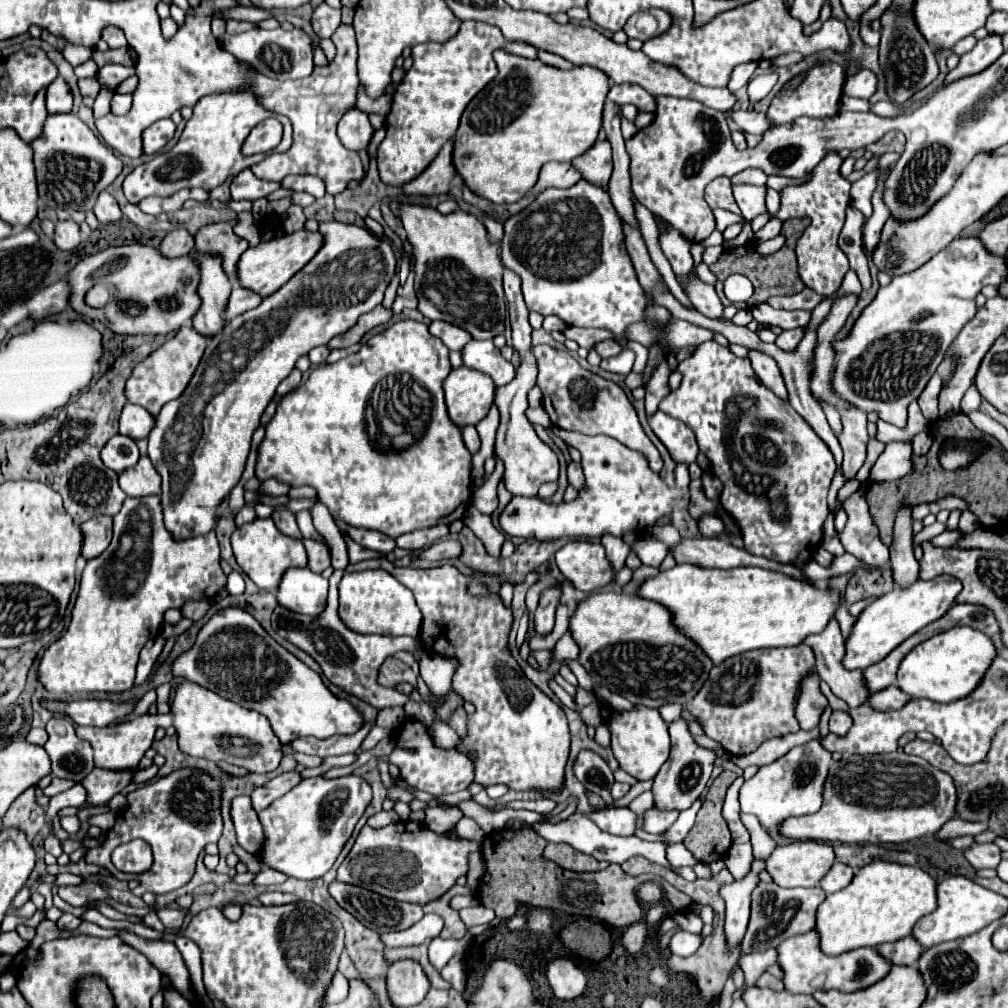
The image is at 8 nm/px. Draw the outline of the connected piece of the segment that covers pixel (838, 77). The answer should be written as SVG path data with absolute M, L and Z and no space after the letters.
M824 63L822 67L814 67L810 69L810 73L806 75L804 83L796 89L796 91L786 91L786 93L778 93L766 113L766 117L770 119L770 125L786 125L786 123L794 123L794 119L798 117L816 117L816 119L826 119L826 117L834 117L838 113L840 107L840 97L842 97L842 87L844 87L844 71L838 63Z

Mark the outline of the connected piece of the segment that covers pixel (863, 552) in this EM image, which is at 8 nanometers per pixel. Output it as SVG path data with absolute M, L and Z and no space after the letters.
M856 491L852 497L848 497L842 503L842 507L848 513L846 529L840 533L840 541L844 549L850 555L858 557L872 571L886 569L890 551L888 551L888 545L880 541L878 529L872 525L864 493Z

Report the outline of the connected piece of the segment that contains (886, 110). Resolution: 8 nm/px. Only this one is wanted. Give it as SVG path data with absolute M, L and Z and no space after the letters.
M878 101L876 105L872 105L870 111L876 113L876 115L880 115L880 117L894 117L894 115L900 115L904 109L900 105L890 103L890 101Z

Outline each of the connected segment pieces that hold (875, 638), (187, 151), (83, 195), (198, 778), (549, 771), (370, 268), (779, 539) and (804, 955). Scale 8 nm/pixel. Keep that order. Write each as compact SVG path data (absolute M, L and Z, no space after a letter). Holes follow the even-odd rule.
M940 575L930 581L916 581L908 589L892 589L890 593L874 599L858 617L856 623L846 637L846 655L842 657L842 665L850 671L866 669L878 661L882 661L894 647L906 641L910 635L926 627L928 623L940 619L948 607L952 607L956 595L962 591L962 583L954 577Z
M230 91L218 95L206 95L194 105L194 115L188 119L184 133L176 147L168 153L156 155L148 163L138 165L122 183L122 191L130 203L138 203L144 197L158 195L168 197L184 187L202 187L212 191L222 185L228 177L238 175L242 169L260 161L266 155L244 157L240 145L248 137L250 129L262 119L272 117L266 111L252 91Z
M74 113L48 115L44 133L30 143L38 177L38 195L44 205L64 211L90 211L98 195L118 177L122 161Z
M180 767L152 783L146 783L128 795L128 809L116 817L116 823L106 831L102 845L90 849L86 863L108 869L120 881L138 881L150 893L168 893L186 885L194 873L196 857L208 843L218 843L222 835L222 781L198 767ZM130 839L144 839L154 853L154 865L142 875L122 873L112 861L112 849Z
M386 557L349 564L345 571L366 569L386 569L414 593L424 615L420 641L428 651L460 659L452 687L464 701L474 703L476 711L468 715L466 737L462 737L456 749L474 763L474 783L482 787L506 785L512 791L560 793L564 789L564 769L570 751L568 721L564 711L526 679L508 653L512 613L500 601L498 579L482 573L466 577L450 565L436 569L394 567ZM470 579L488 583L492 595L470 597L466 593Z
M340 221L320 223L318 233L324 239L318 255L314 255L314 259L310 259L310 263L306 263L282 289L262 299L256 309L234 317L214 339L210 339L186 391L178 399L166 403L156 415L154 431L148 435L148 457L154 463L154 469L162 475L164 523L176 539L204 535L214 529L214 507L238 483L250 451L252 433L260 425L260 415L276 393L278 383L294 369L296 359L312 347L326 345L334 335L352 327L362 313L368 313L382 303L384 291L396 271L392 247L384 239L372 235L366 227Z
M706 341L694 349L692 357L680 361L676 371L682 373L682 383L660 401L658 409L684 421L694 431L700 451L710 459L714 475L724 485L720 503L736 521L744 539L744 549L752 555L804 569L822 541L822 525L828 515L826 495L836 471L834 455L830 455L826 443L806 427L806 421L790 407L790 403L778 399L770 389L758 383L750 361L732 355L728 347Z
M816 931L796 935L794 939L786 939L776 947L776 951L778 951L778 965L784 971L782 983L784 989L790 993L814 993L818 989L838 989L844 993L852 993L874 985L890 971L890 963L870 947L846 951L836 957L824 955L818 949Z

